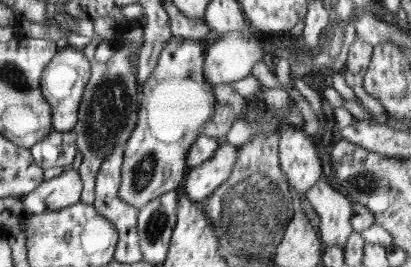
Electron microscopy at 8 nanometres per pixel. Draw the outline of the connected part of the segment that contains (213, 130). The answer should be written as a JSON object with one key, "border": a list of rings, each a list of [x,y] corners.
{"border":[[[229,84],[216,85],[214,87],[217,99],[216,113],[206,123],[202,135],[223,140],[231,131],[235,121],[246,116],[246,99],[232,91]]]}

